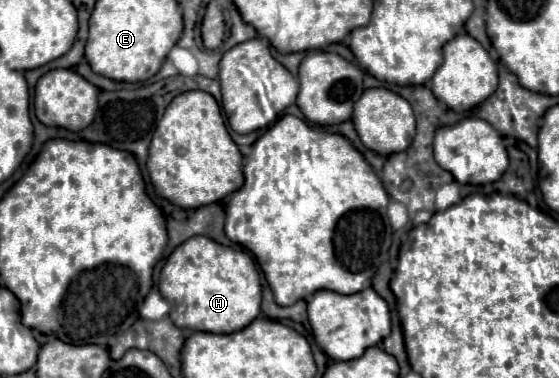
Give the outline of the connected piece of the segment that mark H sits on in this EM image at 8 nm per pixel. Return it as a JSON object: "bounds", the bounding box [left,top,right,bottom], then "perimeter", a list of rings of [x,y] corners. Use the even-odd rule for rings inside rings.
{"bounds":[159,236,261,334],"perimeter":[[[193,236],[173,250],[159,276],[159,292],[171,304],[169,316],[179,328],[211,334],[231,334],[243,330],[261,314],[261,282],[253,258],[243,250],[221,246],[207,236]]]}

